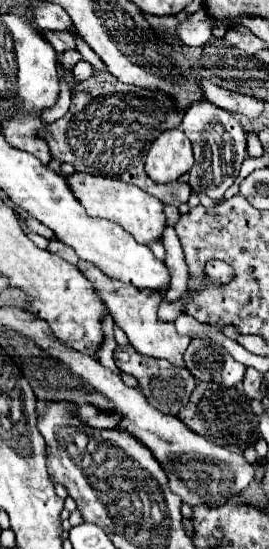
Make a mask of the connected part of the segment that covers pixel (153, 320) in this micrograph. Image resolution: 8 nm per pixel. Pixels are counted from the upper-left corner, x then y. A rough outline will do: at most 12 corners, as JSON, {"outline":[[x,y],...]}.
{"outline":[[61,241],[47,251],[75,265],[143,355],[183,365],[189,337],[157,319],[159,293],[99,273]]}

